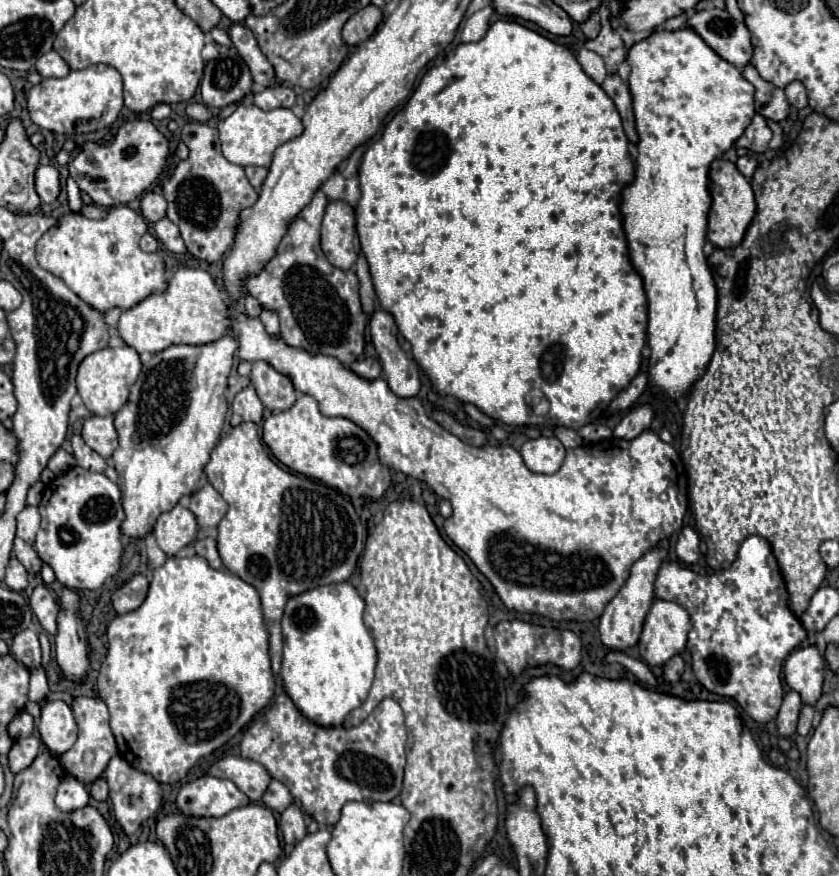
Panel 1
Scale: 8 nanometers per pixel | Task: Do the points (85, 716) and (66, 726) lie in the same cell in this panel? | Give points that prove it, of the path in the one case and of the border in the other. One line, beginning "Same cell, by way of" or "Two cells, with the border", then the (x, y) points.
Two cells, with the border (58, 757), (62, 756), (66, 751), (68, 751), (68, 749), (71, 749), (74, 746), (74, 743), (76, 742), (78, 736), (78, 726), (71, 706)

